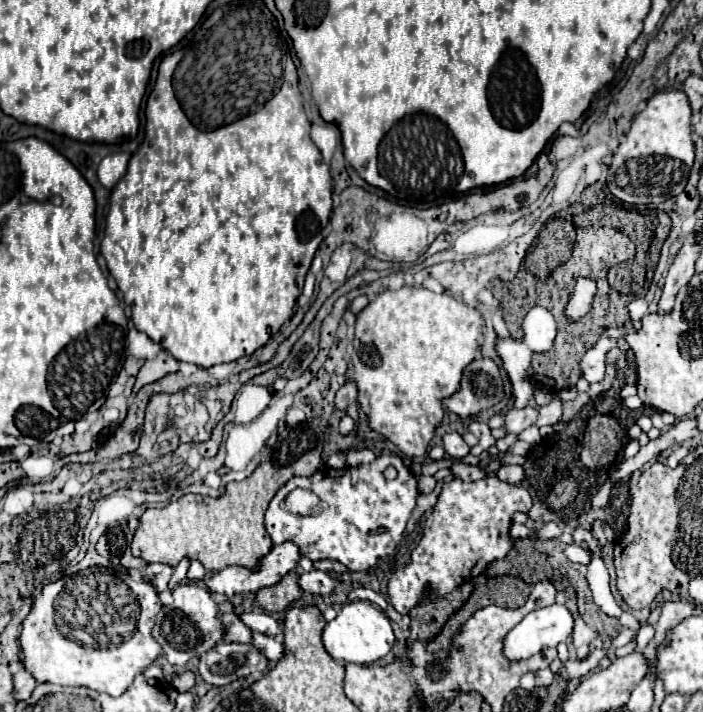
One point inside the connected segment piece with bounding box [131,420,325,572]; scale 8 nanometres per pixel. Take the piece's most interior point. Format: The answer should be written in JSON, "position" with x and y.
{"position":[227,531]}

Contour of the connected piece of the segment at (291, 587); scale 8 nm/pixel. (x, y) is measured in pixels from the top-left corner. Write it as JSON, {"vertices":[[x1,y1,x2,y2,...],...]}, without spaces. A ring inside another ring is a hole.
{"vertices":[[289,572,275,586,261,588,255,594,255,604,267,612,281,612,281,610,287,610,291,606,291,602,295,602,297,598,301,598,297,574]]}

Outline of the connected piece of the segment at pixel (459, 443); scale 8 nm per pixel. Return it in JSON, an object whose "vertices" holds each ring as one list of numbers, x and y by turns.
{"vertices":[[447,432,443,436,443,448,451,458,463,458,469,454,469,446,465,444,459,432]]}

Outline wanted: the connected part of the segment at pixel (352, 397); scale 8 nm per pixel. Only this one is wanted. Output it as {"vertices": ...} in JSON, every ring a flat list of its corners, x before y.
{"vertices":[[347,380,347,382,339,388,339,392,337,392,337,396,335,396,335,408,345,412,347,406,353,404,355,400,357,400,357,384,355,384,353,380]]}

